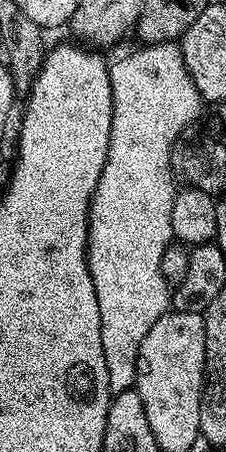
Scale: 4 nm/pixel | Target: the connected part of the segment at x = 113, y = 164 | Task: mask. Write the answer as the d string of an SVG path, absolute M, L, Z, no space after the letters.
M162 41L159 45L142 45L135 53L122 57L119 61L111 60L110 86L112 87L112 131L108 143L108 155L104 163L104 169L100 171L100 179L96 183L96 191L90 197L90 225L86 236L86 262L92 275L92 287L96 287L96 303L100 303L100 343L104 343L104 363L108 367L108 383L111 394L123 393L135 388L137 355L144 337L151 330L162 315L171 308L172 287L164 279L160 259L164 259L164 251L175 240L172 231L172 203L176 192L176 174L170 167L170 152L176 143L176 139L189 125L195 124L202 113L204 102L196 89L196 83L192 83L192 75L188 75L188 67L184 67L181 44L173 41Z

